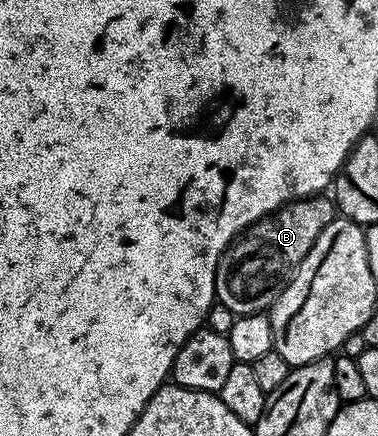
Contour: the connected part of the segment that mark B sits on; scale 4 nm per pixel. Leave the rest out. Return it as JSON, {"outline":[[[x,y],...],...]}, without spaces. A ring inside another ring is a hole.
{"outline":[[[319,194],[307,196],[304,200],[294,200],[291,204],[277,208],[271,216],[266,216],[263,220],[257,220],[255,224],[251,224],[234,243],[227,246],[218,264],[214,287],[217,303],[228,306],[228,310],[232,310],[235,316],[266,312],[278,299],[279,294],[286,289],[288,282],[294,277],[295,270],[300,266],[300,262],[304,262],[308,250],[312,250],[316,238],[320,238],[324,226],[328,226],[328,222],[332,222],[335,218],[336,205],[333,199]]]}

